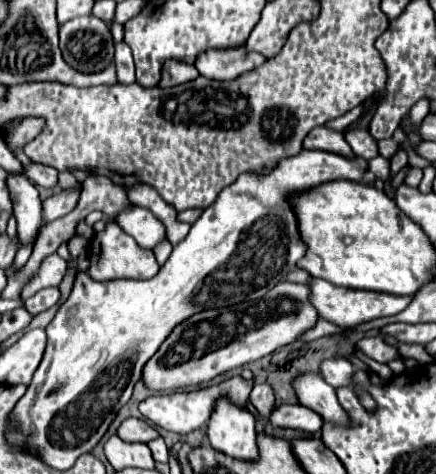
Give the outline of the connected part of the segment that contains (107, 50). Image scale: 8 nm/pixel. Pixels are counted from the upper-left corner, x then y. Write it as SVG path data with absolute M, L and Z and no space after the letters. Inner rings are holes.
M96 16L74 18L60 26L64 60L80 72L98 72L114 60L114 42L106 22Z

